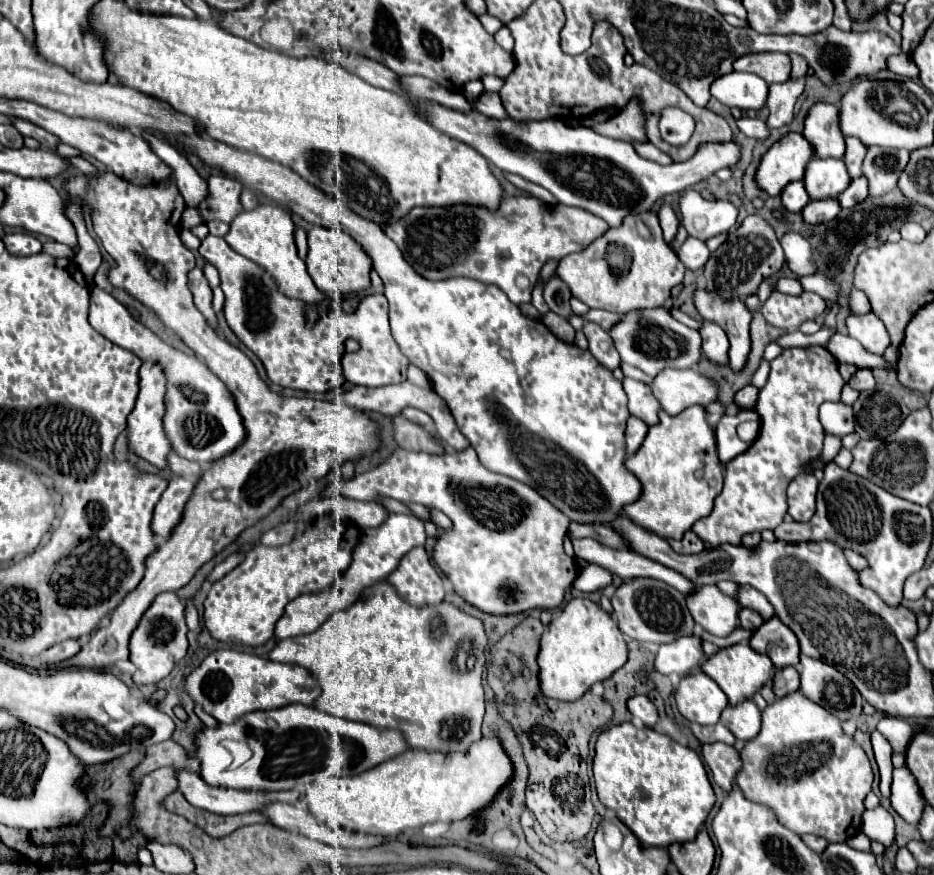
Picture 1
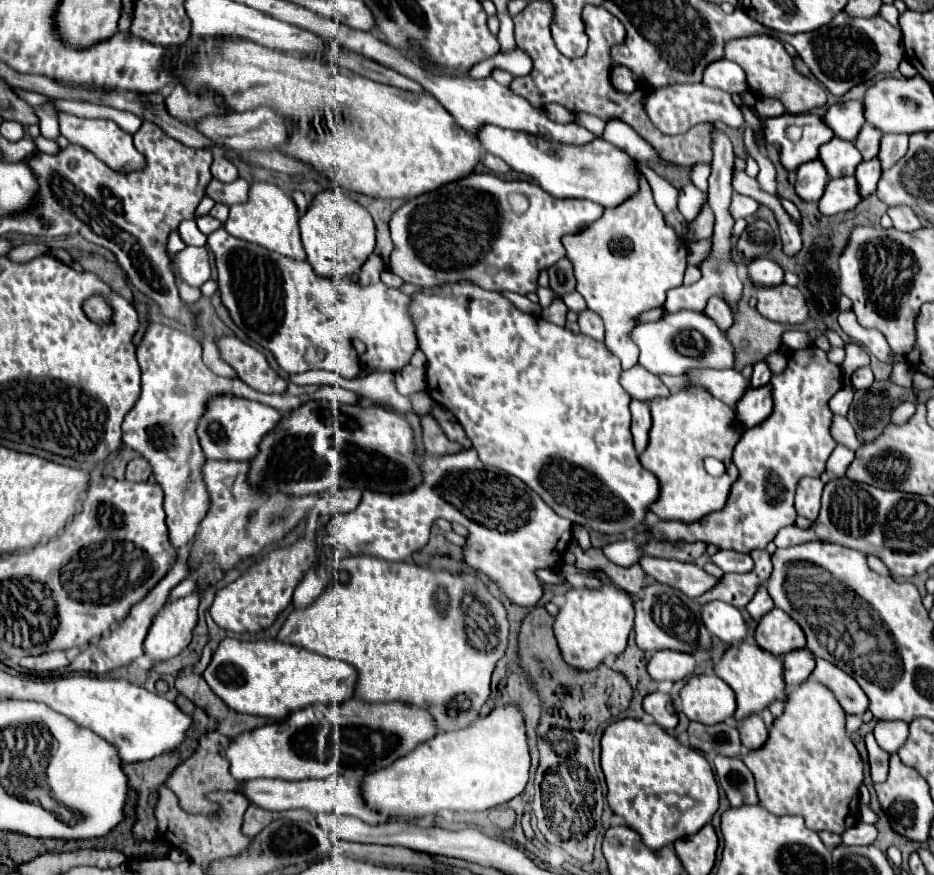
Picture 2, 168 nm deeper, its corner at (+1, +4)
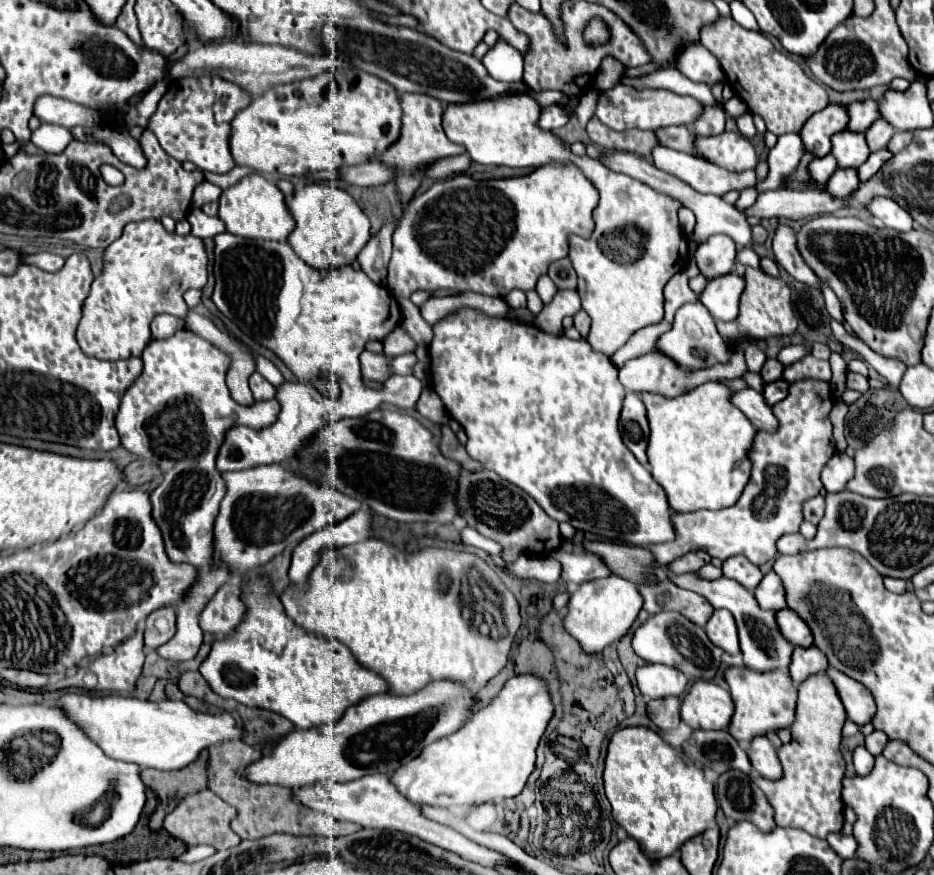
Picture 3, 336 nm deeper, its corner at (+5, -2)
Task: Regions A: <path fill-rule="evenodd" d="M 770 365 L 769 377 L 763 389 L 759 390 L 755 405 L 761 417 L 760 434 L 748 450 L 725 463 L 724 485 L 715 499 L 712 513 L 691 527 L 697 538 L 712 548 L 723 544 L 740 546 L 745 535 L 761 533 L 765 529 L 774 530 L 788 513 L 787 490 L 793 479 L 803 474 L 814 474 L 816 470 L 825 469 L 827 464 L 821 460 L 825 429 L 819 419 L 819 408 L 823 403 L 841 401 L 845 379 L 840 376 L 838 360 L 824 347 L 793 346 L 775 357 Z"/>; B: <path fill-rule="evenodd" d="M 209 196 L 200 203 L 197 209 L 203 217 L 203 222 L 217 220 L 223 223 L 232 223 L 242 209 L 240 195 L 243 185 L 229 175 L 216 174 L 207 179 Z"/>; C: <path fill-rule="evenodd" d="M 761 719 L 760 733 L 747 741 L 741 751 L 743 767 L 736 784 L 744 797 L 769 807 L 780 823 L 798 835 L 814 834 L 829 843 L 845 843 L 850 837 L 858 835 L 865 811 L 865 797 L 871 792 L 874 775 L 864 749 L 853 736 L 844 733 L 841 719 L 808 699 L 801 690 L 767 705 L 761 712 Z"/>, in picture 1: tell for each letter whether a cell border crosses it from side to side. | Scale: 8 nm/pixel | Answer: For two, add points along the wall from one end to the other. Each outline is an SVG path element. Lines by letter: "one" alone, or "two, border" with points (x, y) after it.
A: one
B: one
C: one

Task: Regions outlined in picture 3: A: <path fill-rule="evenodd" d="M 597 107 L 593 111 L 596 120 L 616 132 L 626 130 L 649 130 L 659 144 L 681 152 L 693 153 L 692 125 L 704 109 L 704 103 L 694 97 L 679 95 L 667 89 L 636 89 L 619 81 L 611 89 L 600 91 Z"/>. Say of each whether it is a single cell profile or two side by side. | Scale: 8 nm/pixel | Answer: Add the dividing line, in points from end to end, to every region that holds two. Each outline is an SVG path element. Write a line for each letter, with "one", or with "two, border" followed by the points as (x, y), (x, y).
A: two, border (690, 127), (683, 124), (671, 124), (660, 126), (651, 131)

